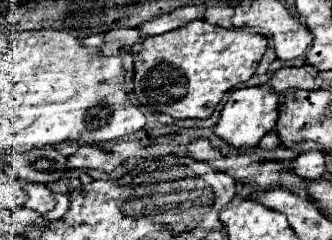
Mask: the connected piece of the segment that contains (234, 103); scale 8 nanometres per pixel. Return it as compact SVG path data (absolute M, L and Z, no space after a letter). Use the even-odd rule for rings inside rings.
M270 87L236 89L222 109L220 121L214 127L214 135L218 135L222 141L232 145L234 149L248 151L256 147L260 139L276 127L276 115L278 115L276 107L278 107L278 93L274 93Z

